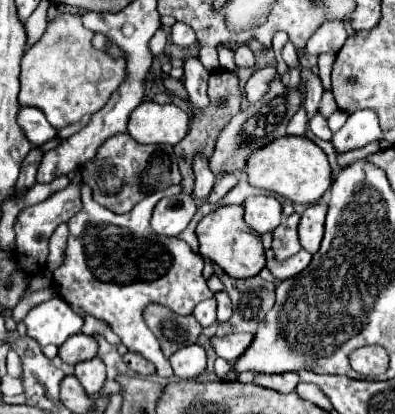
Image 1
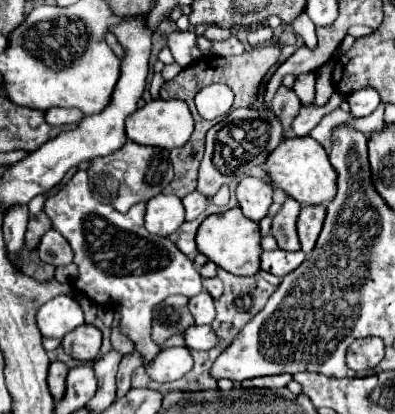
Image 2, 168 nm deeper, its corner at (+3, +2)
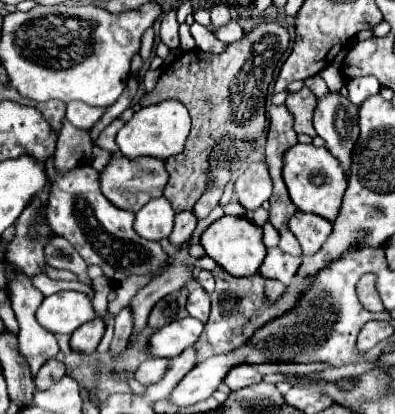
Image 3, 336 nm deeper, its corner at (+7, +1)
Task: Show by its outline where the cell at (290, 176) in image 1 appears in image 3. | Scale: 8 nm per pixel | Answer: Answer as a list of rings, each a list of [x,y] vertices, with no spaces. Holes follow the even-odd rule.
[[[296,144],[288,148],[288,152],[284,152],[282,160],[284,160],[282,178],[296,208],[334,222],[342,204],[342,196],[346,192],[346,178],[340,162],[324,146],[318,148],[314,144]]]

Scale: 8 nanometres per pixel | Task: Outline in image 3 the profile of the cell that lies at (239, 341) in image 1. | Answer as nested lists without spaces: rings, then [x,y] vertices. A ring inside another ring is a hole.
[[[184,318],[166,324],[164,328],[156,330],[150,338],[150,352],[152,356],[160,358],[174,358],[186,348],[194,346],[200,338],[200,332],[204,330],[204,324],[196,318]]]

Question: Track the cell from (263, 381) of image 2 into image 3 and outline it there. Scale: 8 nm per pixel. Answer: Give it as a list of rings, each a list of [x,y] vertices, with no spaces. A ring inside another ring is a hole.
[[[242,364],[242,366],[236,366],[228,372],[228,376],[224,378],[224,382],[228,384],[230,390],[238,390],[238,388],[244,388],[244,386],[250,386],[250,384],[256,384],[256,382],[262,382],[262,376],[260,376],[260,370],[252,364]]]

